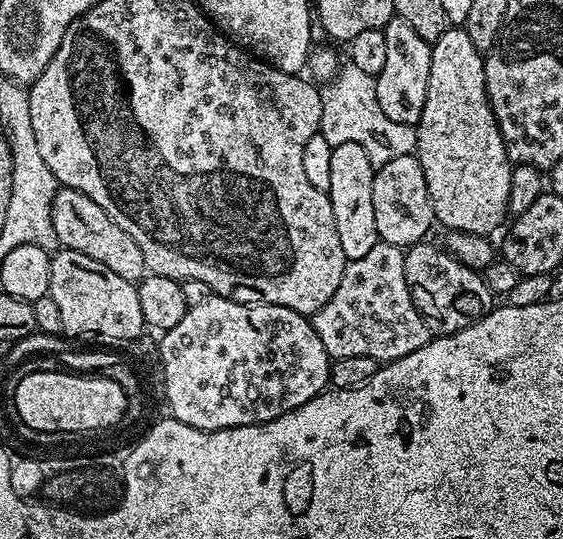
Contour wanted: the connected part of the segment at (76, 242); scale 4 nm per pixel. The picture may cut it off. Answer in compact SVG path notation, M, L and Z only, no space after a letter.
M58 189L51 204L51 224L54 239L61 242L64 249L83 252L83 256L99 260L99 264L111 268L115 276L123 276L128 282L136 284L145 277L147 271L139 244L135 244L135 240L131 240L131 236L127 236L127 232L123 232L123 228L119 228L119 224L91 200L91 196L83 196L78 190Z

